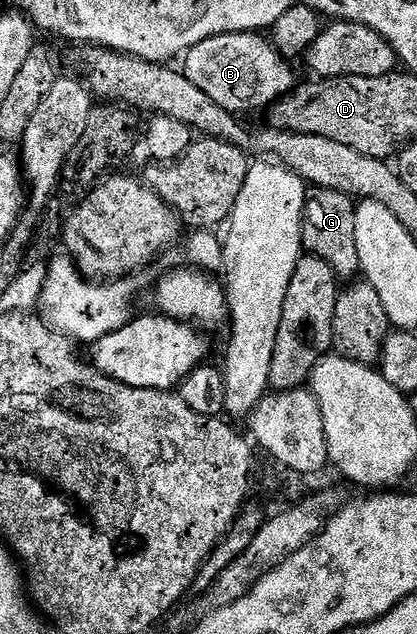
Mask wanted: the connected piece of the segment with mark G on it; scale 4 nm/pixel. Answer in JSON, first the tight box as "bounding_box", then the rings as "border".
{"bounding_box":[302,186,361,281],"border":[[[315,186],[307,190],[302,218],[303,248],[328,261],[342,281],[353,280],[361,272],[356,244],[356,211],[355,200],[342,191]]]}

